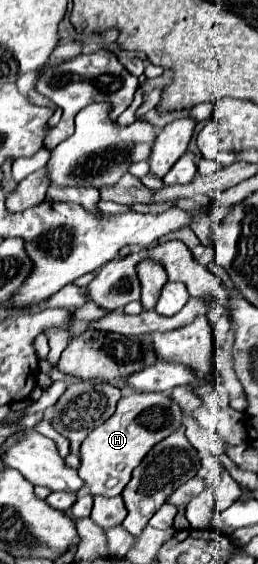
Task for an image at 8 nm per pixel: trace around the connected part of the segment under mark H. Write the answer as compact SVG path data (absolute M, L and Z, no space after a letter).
M131 393L121 397L117 411L101 427L93 429L81 445L79 477L91 495L115 497L121 495L125 483L131 479L131 471L143 461L143 457L165 437L175 433L183 425L181 407L165 393Z

